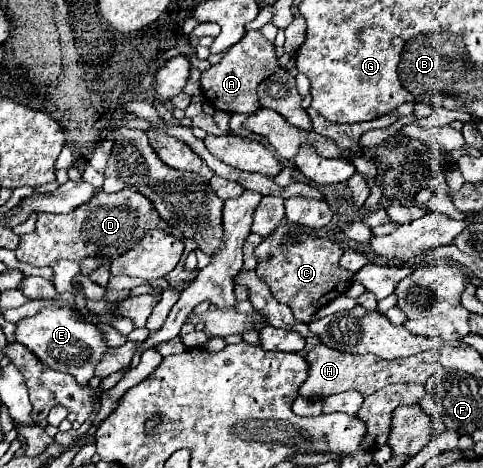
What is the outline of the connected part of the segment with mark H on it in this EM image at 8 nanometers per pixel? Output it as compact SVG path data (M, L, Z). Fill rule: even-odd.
M319 343L307 353L309 361L309 377L301 385L299 395L303 397L329 397L335 393L343 393L349 389L361 391L363 395L375 393L379 387L385 387L389 383L423 383L427 381L435 371L439 371L439 363L433 361L427 353L417 353L405 359L393 359L385 361L377 355L349 355L337 349L329 349L327 345Z

